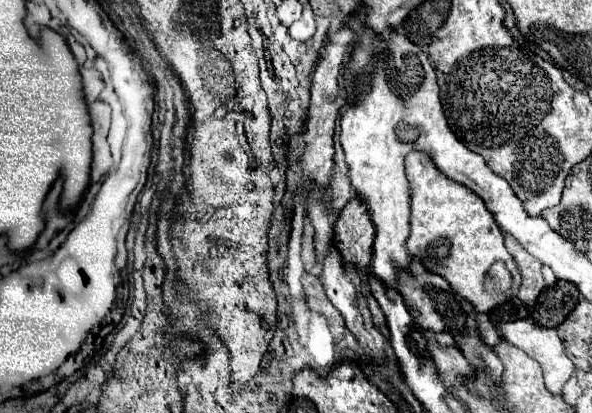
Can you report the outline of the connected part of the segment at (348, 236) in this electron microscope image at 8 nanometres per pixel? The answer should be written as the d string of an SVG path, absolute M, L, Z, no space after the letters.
M354 197L342 209L334 223L334 243L342 251L346 263L356 265L362 273L368 271L374 243L374 223L370 223L370 213L362 207L362 199Z

